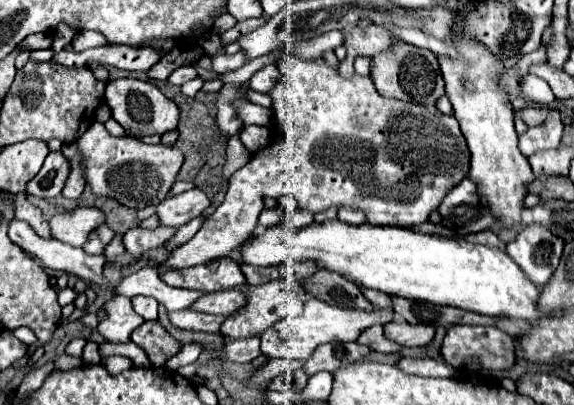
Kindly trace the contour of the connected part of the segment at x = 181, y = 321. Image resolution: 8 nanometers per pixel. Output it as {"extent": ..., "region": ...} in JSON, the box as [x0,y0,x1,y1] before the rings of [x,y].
{"extent":[169,309,227,333],"region":[[[193,309],[169,313],[171,327],[197,331],[197,333],[221,333],[221,323],[225,323],[225,319],[227,315],[211,315],[211,313],[201,313]]]}

